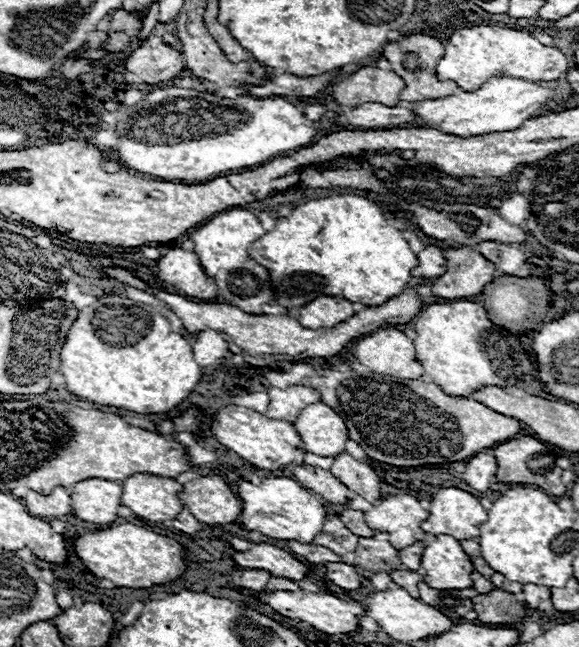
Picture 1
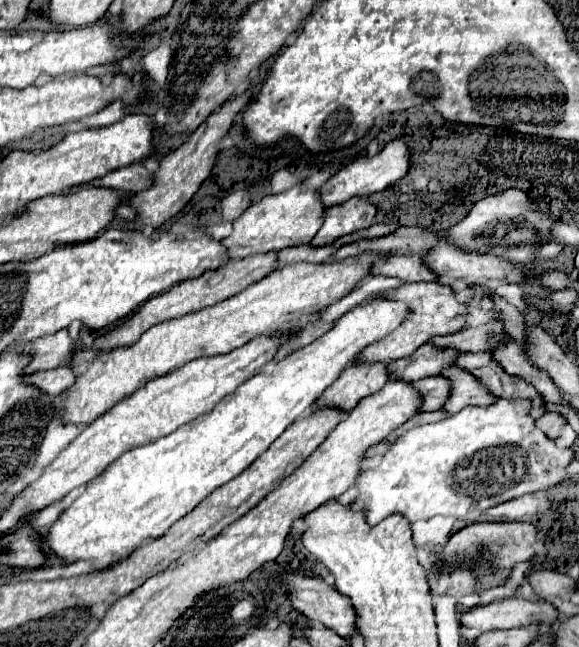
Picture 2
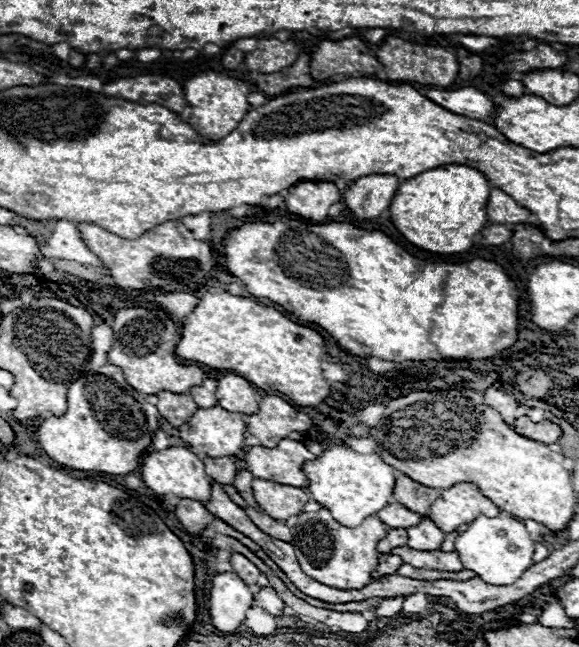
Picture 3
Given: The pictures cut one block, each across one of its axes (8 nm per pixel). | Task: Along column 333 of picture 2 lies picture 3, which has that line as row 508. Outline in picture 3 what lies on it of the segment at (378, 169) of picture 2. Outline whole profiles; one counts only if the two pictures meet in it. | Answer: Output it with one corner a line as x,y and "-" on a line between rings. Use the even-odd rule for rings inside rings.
180,500
180,504
176,506
176,516
192,534
200,534
214,520
214,516
204,508
204,504
196,500

